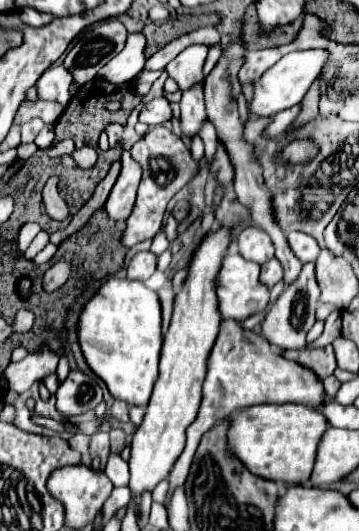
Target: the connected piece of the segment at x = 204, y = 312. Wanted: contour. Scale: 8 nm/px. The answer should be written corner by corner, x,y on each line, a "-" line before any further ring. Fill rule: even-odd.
219,227
207,233
193,251
193,257
187,265
187,277
183,281
183,287
173,299
171,323
165,333
161,349
159,379
147,405
145,419
135,431
131,443
129,489
137,497
137,511
139,495
145,489
153,491
153,487
161,479
167,479
173,463
177,461
185,447
185,429
197,417
197,409
201,403
201,385
205,381
205,371
209,363
209,349
213,349
219,325
223,321
221,311
217,311
217,275
221,271
221,263
229,245
231,239
227,227

